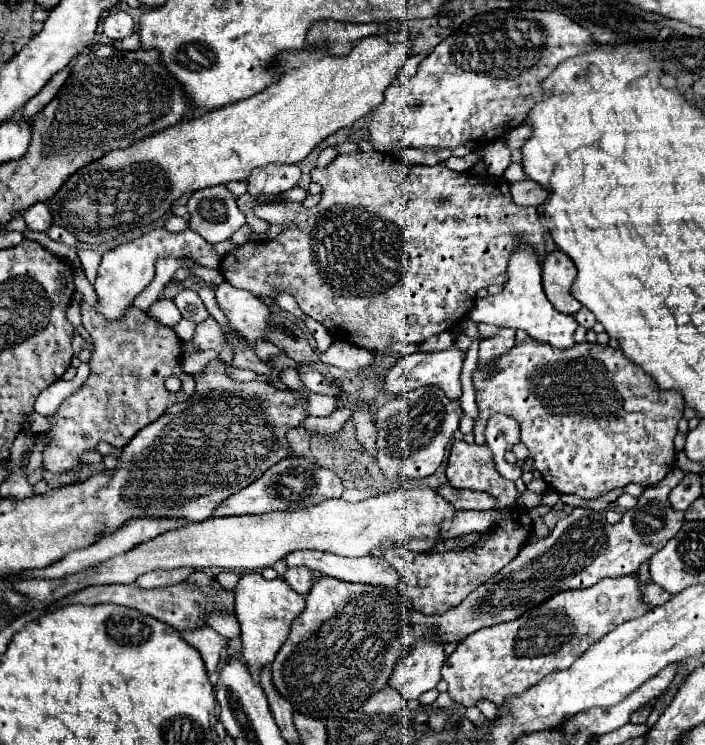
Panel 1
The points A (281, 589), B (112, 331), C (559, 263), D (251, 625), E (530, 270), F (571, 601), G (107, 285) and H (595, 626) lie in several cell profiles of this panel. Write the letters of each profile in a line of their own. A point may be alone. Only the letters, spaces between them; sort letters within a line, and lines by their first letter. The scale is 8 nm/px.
A D
B
C
E
F H
G

